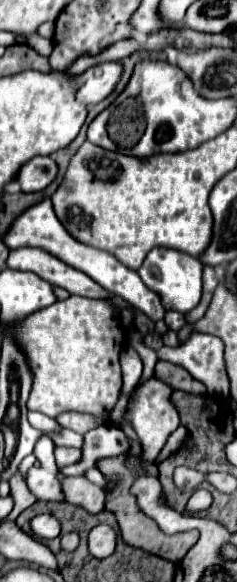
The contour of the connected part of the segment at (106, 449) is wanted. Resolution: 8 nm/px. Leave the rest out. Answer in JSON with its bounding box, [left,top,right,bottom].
[58,426,128,476]

